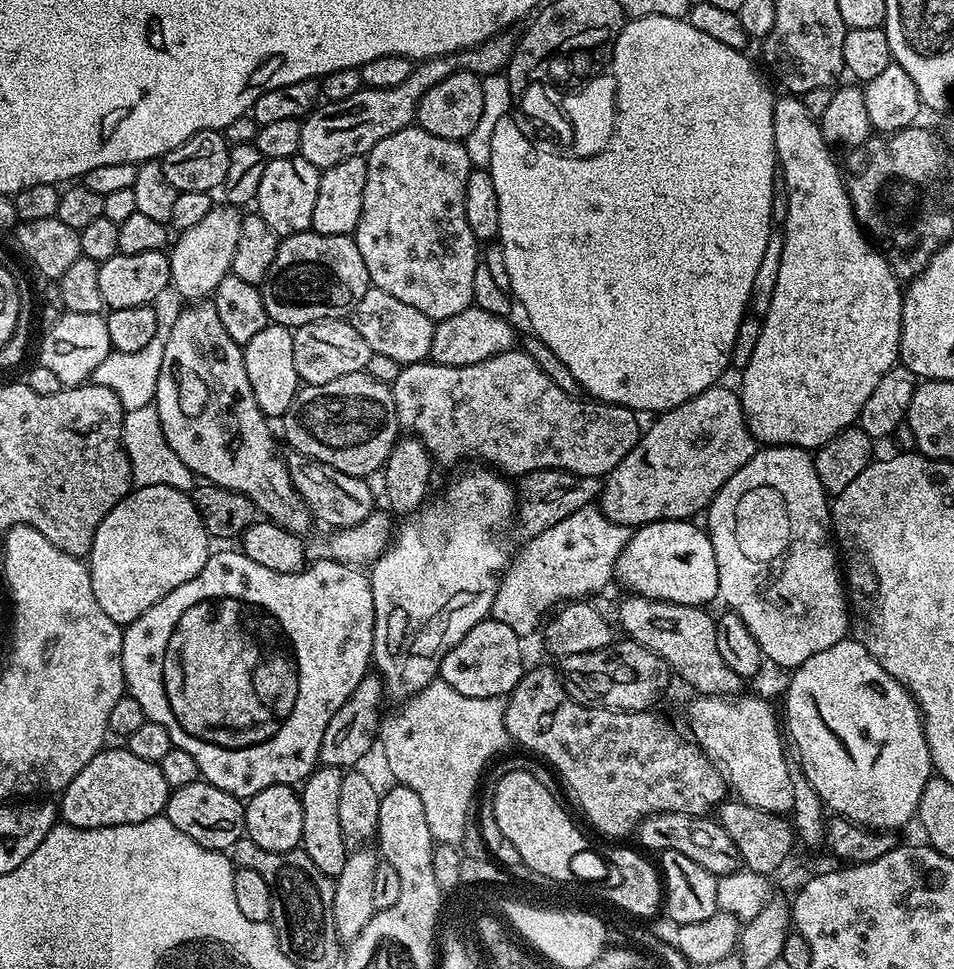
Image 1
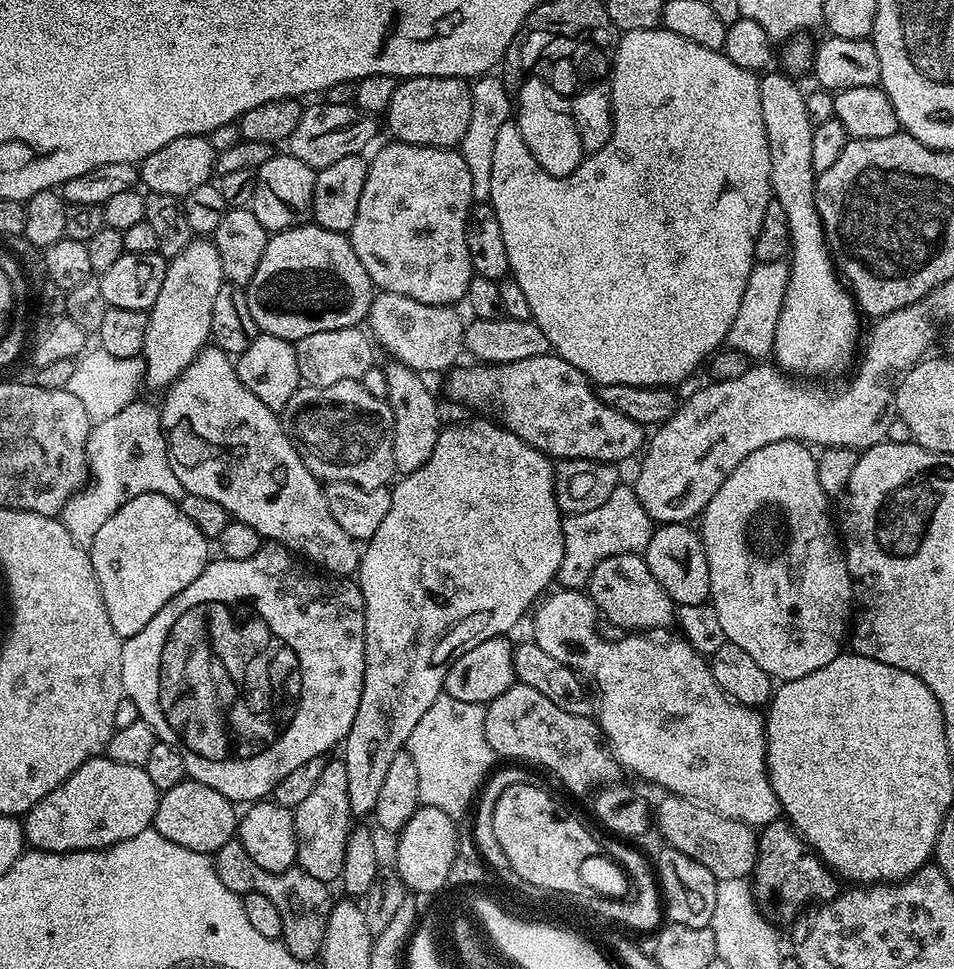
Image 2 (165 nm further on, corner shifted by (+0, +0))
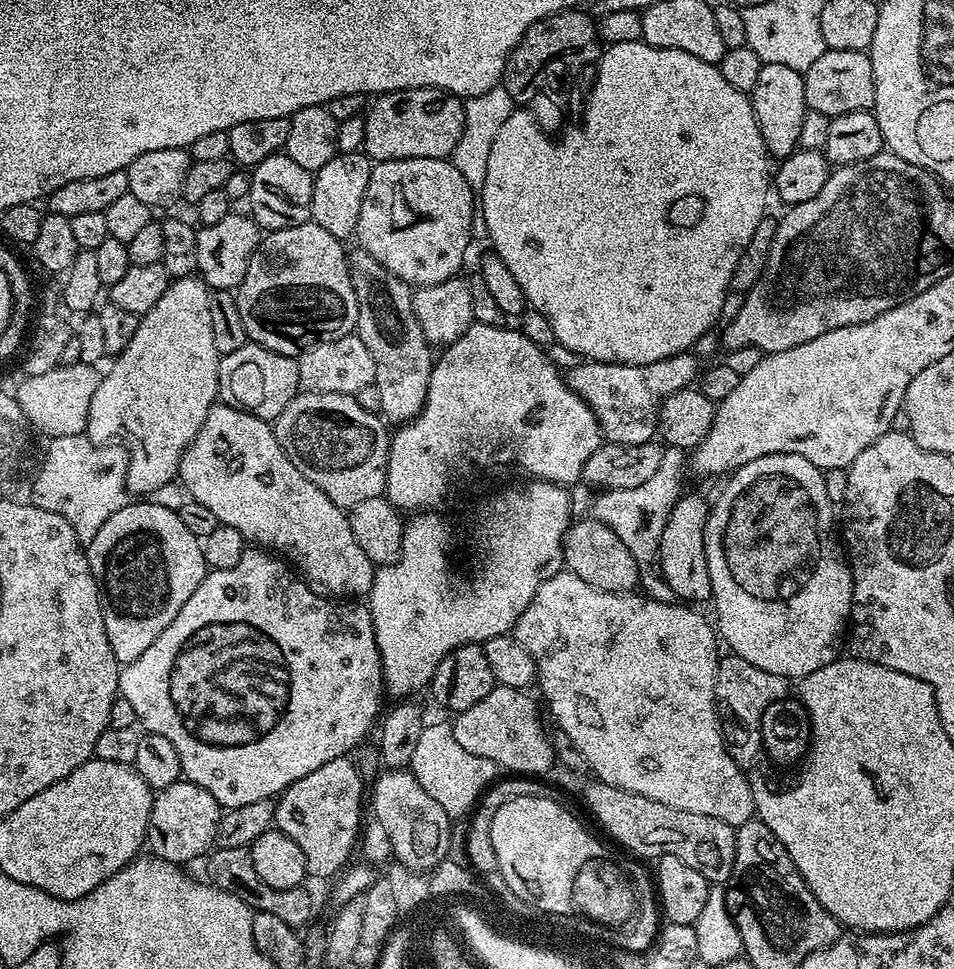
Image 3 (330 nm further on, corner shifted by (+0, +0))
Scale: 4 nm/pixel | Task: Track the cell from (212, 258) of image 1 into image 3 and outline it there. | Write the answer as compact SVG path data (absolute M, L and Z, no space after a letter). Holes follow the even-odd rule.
M195 275L173 279L166 294L150 306L150 310L140 317L138 330L130 338L130 346L111 361L112 369L101 375L98 390L90 398L90 414L86 435L97 445L109 442L124 442L128 439L128 480L127 491L151 494L163 484L173 483L180 471L180 459L187 450L188 443L198 434L206 414L217 403L218 366L220 351L214 346L210 327L210 289Z

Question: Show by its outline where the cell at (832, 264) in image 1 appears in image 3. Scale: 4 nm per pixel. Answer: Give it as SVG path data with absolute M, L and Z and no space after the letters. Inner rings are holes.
M764 64L758 74L758 82L750 93L750 99L764 145L768 147L769 157L783 158L795 152L800 147L802 122L805 112L808 111L804 77L801 72L790 70L790 66Z

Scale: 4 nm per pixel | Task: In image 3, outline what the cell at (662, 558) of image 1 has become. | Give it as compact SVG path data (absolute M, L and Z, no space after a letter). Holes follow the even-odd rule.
M681 495L676 501L674 510L666 522L666 530L662 530L662 542L660 543L660 558L658 569L664 575L664 580L668 583L668 588L673 592L675 599L680 602L696 602L692 600L712 599L712 587L710 586L710 570L706 566L706 546L704 545L704 527L708 521L710 511L709 501L704 501L700 496Z

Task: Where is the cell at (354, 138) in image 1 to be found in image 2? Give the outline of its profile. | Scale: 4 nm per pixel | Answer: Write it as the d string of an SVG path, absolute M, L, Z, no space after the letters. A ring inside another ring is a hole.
M309 103L305 107L298 126L294 126L294 134L290 134L286 142L291 156L317 170L338 162L338 158L361 155L365 151L363 148L375 138L378 123L377 117L360 111L352 104L319 103Z

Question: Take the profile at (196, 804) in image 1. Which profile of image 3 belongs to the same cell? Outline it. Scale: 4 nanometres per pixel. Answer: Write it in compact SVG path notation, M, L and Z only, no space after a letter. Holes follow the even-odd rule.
M187 778L175 780L170 786L159 789L152 797L152 809L148 819L147 847L152 847L151 855L158 860L168 860L174 866L188 866L191 860L207 857L215 845L215 832L222 809L220 803Z

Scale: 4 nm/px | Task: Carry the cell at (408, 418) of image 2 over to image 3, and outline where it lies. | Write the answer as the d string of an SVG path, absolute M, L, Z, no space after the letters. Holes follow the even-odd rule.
M363 250L351 253L348 269L354 282L354 294L358 298L355 335L362 338L366 350L370 350L370 355L374 357L375 384L382 398L383 419L396 426L407 424L424 408L434 363L433 349L422 334L422 326L418 326L418 318L414 314L413 285L390 274L378 258L370 258L370 254Z

